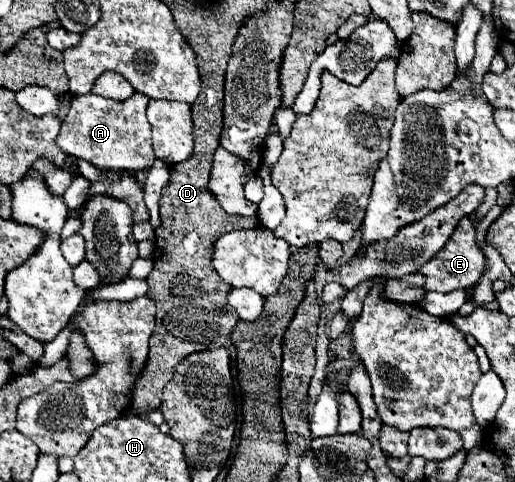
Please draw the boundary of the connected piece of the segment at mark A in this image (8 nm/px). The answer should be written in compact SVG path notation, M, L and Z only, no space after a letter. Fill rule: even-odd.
M138 91L126 101L110 101L92 93L74 95L72 107L58 135L60 149L80 159L88 159L88 163L98 169L146 173L156 161L156 155L152 151L152 131L146 119L146 105L149 101L148 96Z

